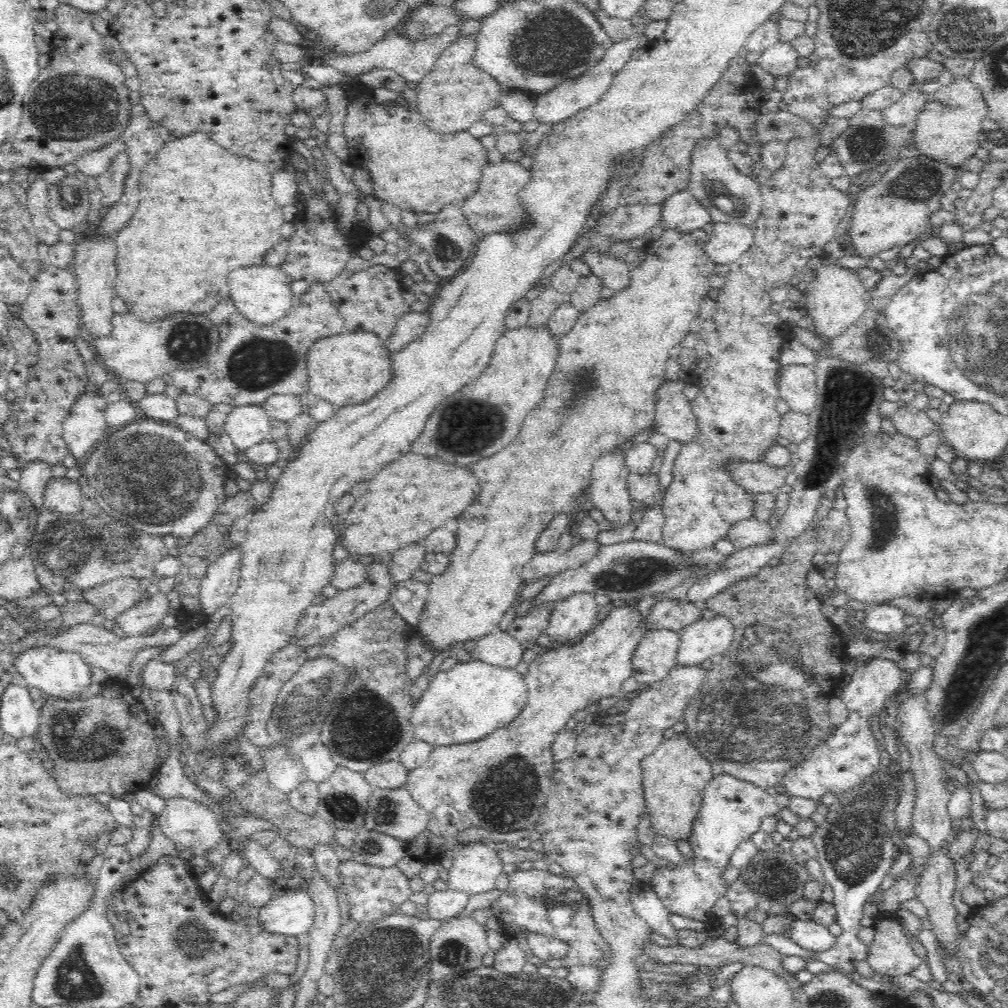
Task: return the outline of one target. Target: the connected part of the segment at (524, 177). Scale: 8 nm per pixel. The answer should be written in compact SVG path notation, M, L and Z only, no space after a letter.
M502 160L499 163L489 162L484 167L479 188L462 202L464 217L478 239L489 236L490 233L500 233L500 228L514 230L524 226L525 212L522 212L521 204L518 204L517 194L525 188L530 178L531 169L525 169L519 162Z

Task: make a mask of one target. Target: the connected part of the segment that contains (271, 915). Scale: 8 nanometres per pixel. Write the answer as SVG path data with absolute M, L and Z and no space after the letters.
M307 889L273 898L257 910L261 930L272 935L306 938L314 920L314 901Z

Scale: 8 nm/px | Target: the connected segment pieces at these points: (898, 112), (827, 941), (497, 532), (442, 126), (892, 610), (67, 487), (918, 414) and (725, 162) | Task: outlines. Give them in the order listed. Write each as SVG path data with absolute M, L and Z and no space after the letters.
M910 87L904 91L904 96L880 112L885 116L885 121L896 126L896 124L908 124L914 126L915 119L923 106L930 100L930 94L924 94L916 87Z
M795 916L792 918L790 930L782 935L786 935L800 948L810 950L811 953L822 953L829 950L837 941L837 937L832 935L826 927L813 920L804 921Z
M699 229L698 231L682 233L676 231L664 231L658 240L652 240L650 246L646 249L646 259L642 264L633 269L631 272L631 282L624 288L623 291L617 291L611 299L600 299L592 308L581 313L576 321L576 324L570 332L560 338L560 360L556 364L556 372L552 376L552 380L548 382L546 388L546 396L544 400L526 416L522 430L518 434L518 438L508 444L506 448L502 448L498 454L494 454L492 458L484 458L478 464L472 464L472 472L476 472L476 476L480 476L480 484L482 484L482 492L480 496L475 498L475 502L466 508L466 512L462 512L457 520L457 545L450 556L450 564L445 568L443 573L434 575L432 582L429 584L429 595L427 605L425 606L420 616L420 622L415 628L415 634L420 637L420 642L428 647L428 651L436 656L439 652L450 650L450 646L454 644L462 644L466 640L478 641L487 634L498 631L500 619L508 610L511 609L517 593L521 588L521 574L524 566L532 560L536 553L536 540L552 519L560 513L570 512L570 506L576 500L576 494L586 492L592 483L592 470L596 459L602 454L608 452L617 446L624 447L632 436L640 434L649 427L653 428L656 414L656 392L660 385L666 380L664 378L664 368L666 368L666 360L671 358L668 350L674 346L685 346L684 342L689 338L688 326L690 322L698 316L698 308L700 302L706 298L706 294L710 292L710 284L708 278L714 274L716 264L712 258L705 252L705 245L709 242L710 236Z
M475 34L459 36L438 55L431 72L417 83L416 110L430 130L444 134L468 131L474 122L483 120L483 114L488 109L498 106L502 86L474 65L475 48Z
M878 604L867 610L866 618L862 624L868 630L874 630L880 634L901 635L902 631L907 628L904 618L905 612L902 609L896 606Z
M68 478L55 479L48 482L44 495L48 510L62 516L75 515L83 511L85 505L85 489Z
M912 404L898 408L891 417L891 421L898 432L916 439L932 434L939 429L939 424L928 417L925 409L918 409Z
M719 137L702 138L690 156L690 176L687 189L704 206L714 223L728 222L749 227L760 217L763 199L760 185L750 175L742 174L729 159L728 150L721 147Z

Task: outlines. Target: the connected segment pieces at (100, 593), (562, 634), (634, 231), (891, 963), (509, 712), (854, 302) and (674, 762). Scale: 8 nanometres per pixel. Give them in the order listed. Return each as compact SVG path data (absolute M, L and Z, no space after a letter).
M122 576L96 588L80 590L79 593L83 595L83 600L80 601L95 606L99 610L99 619L114 621L122 612L126 612L142 599L144 588L139 581Z
M576 593L560 599L554 606L547 634L552 642L562 646L576 642L598 624L598 605L594 595Z
M640 204L636 206L620 206L614 211L607 215L604 215L600 220L594 223L594 230L590 230L587 234L584 234L578 240L578 246L574 250L568 252L564 256L565 261L578 261L583 260L584 256L588 252L598 252L599 254L604 254L604 252L610 253L610 246L614 242L620 241L632 241L633 239L648 236L650 230L661 224L661 210L663 204L658 204L656 206L641 206Z
M882 913L876 914L874 918L874 939L868 945L870 957L866 960L870 968L877 974L888 976L907 975L916 970L923 959L914 954L901 919L884 917Z
M476 658L465 663L456 663L449 671L438 671L430 681L428 689L413 708L411 719L417 741L436 747L472 743L492 735L515 723L524 706L528 704L527 685L515 668L498 668Z
M825 262L814 272L816 278L808 283L804 291L804 308L812 320L816 336L823 341L829 341L841 336L852 324L864 314L872 297L871 290L860 281L856 270L840 268Z
M682 733L662 742L657 752L643 760L641 767L645 806L652 824L651 828L660 836L667 836L671 840L686 838L689 842L701 810L703 790L715 775L712 773L711 764Z

